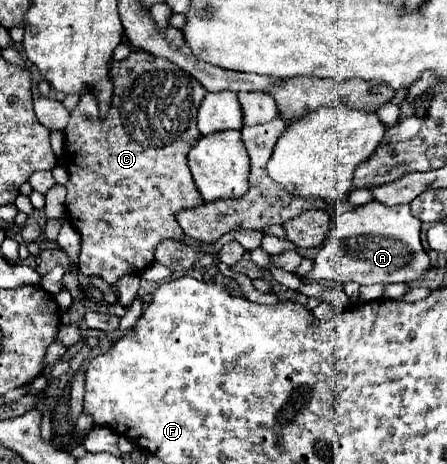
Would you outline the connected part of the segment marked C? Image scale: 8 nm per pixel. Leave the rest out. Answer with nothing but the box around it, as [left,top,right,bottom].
[62,50,206,286]

